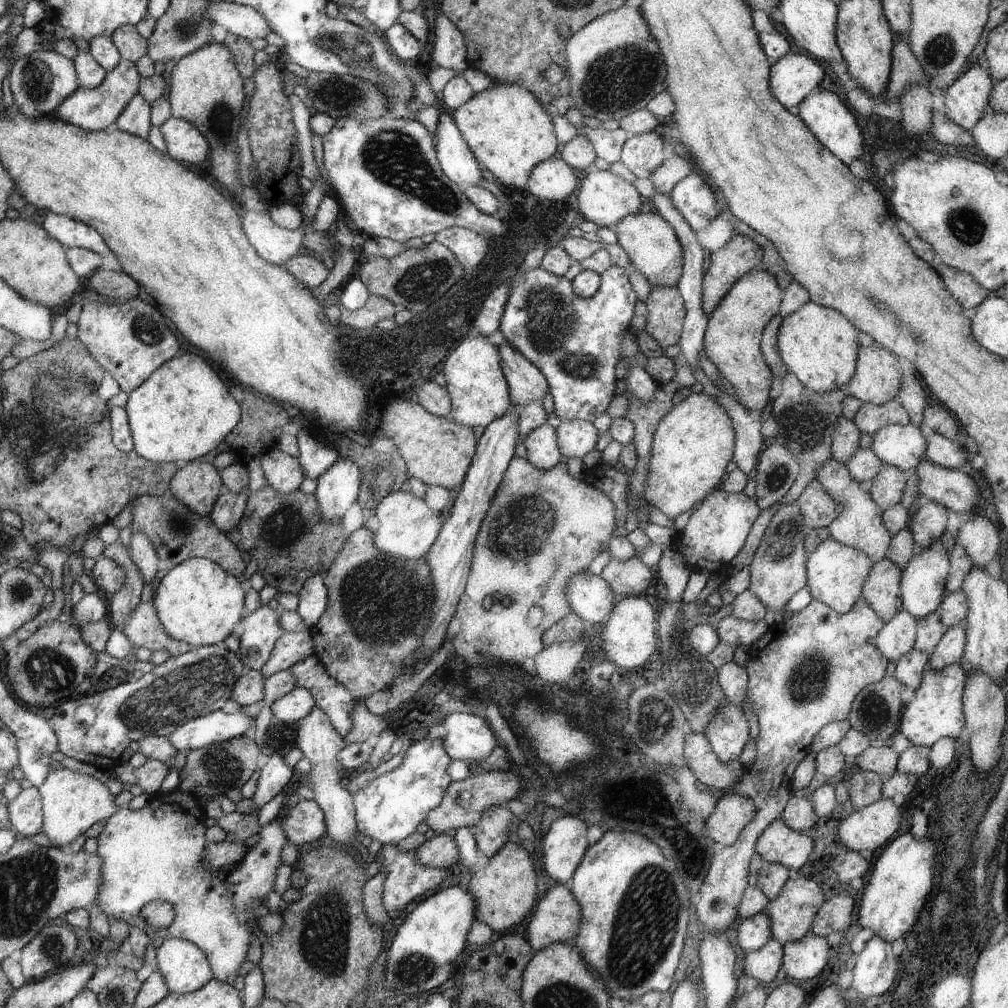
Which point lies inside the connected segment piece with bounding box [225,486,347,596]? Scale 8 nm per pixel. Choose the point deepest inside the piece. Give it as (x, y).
(285, 559)

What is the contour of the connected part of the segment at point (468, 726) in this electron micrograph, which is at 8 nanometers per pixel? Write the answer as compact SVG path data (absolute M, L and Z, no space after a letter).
M449 714L441 726L445 730L441 744L451 760L473 764L483 760L497 746L487 722L473 714Z

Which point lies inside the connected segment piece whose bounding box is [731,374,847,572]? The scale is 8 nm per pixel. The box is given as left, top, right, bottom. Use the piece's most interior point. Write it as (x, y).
(804, 419)

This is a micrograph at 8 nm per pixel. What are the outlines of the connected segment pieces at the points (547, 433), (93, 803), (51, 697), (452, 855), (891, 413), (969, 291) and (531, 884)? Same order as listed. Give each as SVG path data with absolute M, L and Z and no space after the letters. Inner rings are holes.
M549 424L531 428L531 432L527 432L527 436L521 440L521 444L527 450L525 460L529 464L533 464L535 468L549 470L555 464L561 464L557 434L555 434L555 428L551 428Z
M61 766L51 768L51 772L45 776L37 792L41 794L41 812L43 812L41 832L57 848L69 848L69 844L75 842L85 832L89 832L93 824L109 820L109 816L113 816L119 810L117 802L113 802L113 796L109 794L105 784L99 784L87 774L71 772Z
M49 622L39 626L29 638L19 642L13 658L5 664L7 682L13 688L13 694L27 706L49 708L69 700L75 694L79 682L89 674L95 664L93 652L83 644L79 628L67 622Z
M435 834L431 840L421 842L413 852L417 864L425 868L455 870L457 866L457 848L449 834Z
M891 398L885 404L861 404L853 424L857 428L859 434L869 434L873 436L879 428L883 428L885 424L899 424L899 426L909 426L909 416L905 414L905 410L901 408L901 404L897 402L897 398Z
M933 262L933 268L937 272L937 276L941 278L943 286L947 288L947 292L957 300L957 304L963 310L971 310L977 304L983 302L983 298L987 298L991 292L985 292L969 274L947 268L941 262Z
M505 842L493 856L481 860L481 864L471 872L469 884L465 888L477 900L477 922L485 924L491 932L505 934L509 928L519 928L531 914L537 902L537 876L527 850L519 842Z

